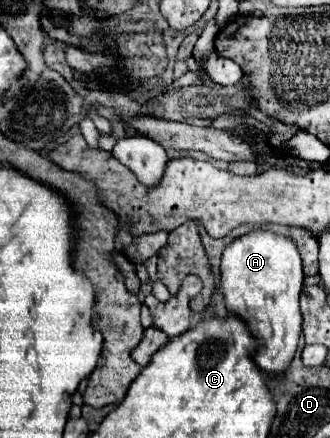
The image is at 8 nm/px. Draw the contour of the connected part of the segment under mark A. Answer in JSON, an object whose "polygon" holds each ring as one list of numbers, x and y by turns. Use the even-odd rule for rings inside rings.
{"polygon":[[268,230,248,232,224,248,220,270,228,312,244,318,250,326,250,332,258,340,254,362,264,372,282,374,294,358,302,330,298,298,302,292,304,272,302,258,294,246,294,240]]}

